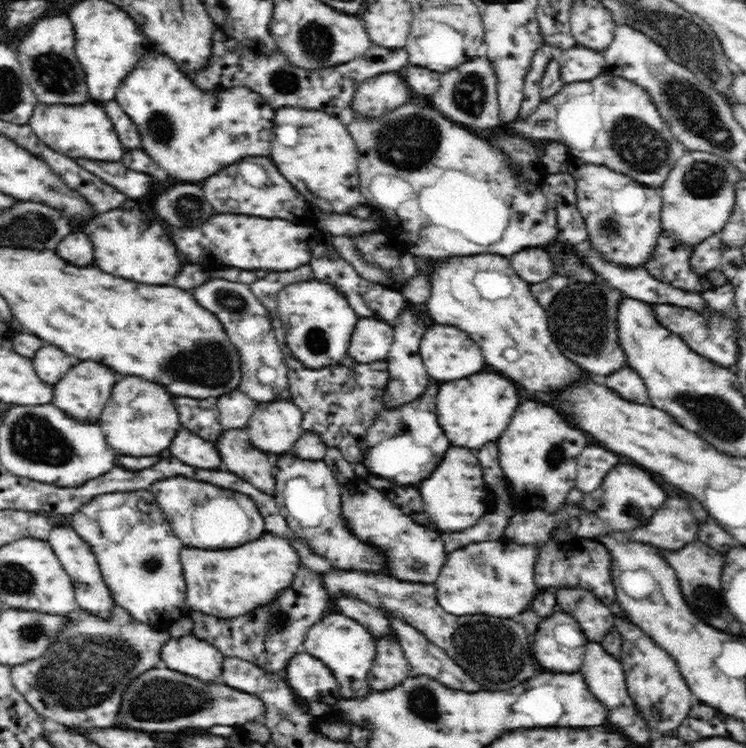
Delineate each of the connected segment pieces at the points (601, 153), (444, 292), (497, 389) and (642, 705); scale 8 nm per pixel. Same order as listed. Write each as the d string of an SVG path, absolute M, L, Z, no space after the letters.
M607 72L587 81L565 83L553 95L541 99L527 115L514 117L510 121L510 130L526 141L562 143L570 148L570 154L580 156L584 162L602 164L652 188L661 188L668 181L670 172L686 153L683 144L663 125L646 92L638 85Z
M464 256L438 268L432 296L426 302L433 322L458 326L476 338L486 362L514 378L528 392L560 400L568 390L588 384L592 374L568 360L546 328L547 312L531 293L530 284L518 277L509 257Z
M478 372L458 382L446 382L440 386L440 425L448 430L448 439L452 438L454 444L480 448L484 442L498 438L506 430L520 404L518 396L518 386L512 380L492 372Z
M617 618L617 628L624 639L624 655L622 655L624 660L621 663L626 673L630 695L636 701L638 708L644 712L644 716L650 722L654 722L652 726L656 730L668 732L676 728L682 722L682 718L688 714L694 696L686 687L675 660L636 623L626 623Z

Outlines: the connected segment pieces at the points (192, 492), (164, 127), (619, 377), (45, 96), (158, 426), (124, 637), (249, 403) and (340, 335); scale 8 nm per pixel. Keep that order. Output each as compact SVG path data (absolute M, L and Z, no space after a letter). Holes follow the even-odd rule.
M174 474L168 478L160 478L150 484L150 490L156 496L156 504L166 515L170 526L184 546L200 548L220 548L220 546L242 546L250 540L260 538L266 530L266 521L262 511L258 509L252 495L234 489L224 488L204 480L194 480L184 474ZM212 500L230 500L240 508L240 516L214 516L214 518L198 518L198 512L208 506Z
M148 51L120 83L116 98L144 132L144 150L178 180L204 180L248 156L269 156L275 110L245 88L208 94L198 90L174 62Z
M626 366L626 368L620 368L612 374L608 374L606 376L606 386L612 388L614 392L630 402L648 402L648 404L652 402L642 376L634 370L634 367Z
M44 14L35 19L18 45L20 64L37 100L79 105L92 100L84 67L76 55L74 23L67 14Z
M126 376L116 384L116 390L108 400L108 406L103 410L99 418L108 444L120 450L122 454L130 454L138 458L156 456L164 452L170 446L176 430L180 428L178 412L176 412L176 404L172 402L172 396L158 384L152 384L136 376Z
M120 606L115 609L115 616L112 621L100 621L83 611L71 627L76 630L64 633L43 658L12 667L14 687L40 717L80 732L112 728L118 698L128 682L145 670L162 665L160 649L171 638L168 629L141 622Z
M230 392L220 396L220 410L222 410L222 426L228 430L242 430L247 428L257 407L257 401L242 392Z
M308 280L284 288L278 294L278 314L288 346L300 362L312 369L320 369L334 362L342 362L350 348L352 334L361 316L348 301L346 293L336 283Z

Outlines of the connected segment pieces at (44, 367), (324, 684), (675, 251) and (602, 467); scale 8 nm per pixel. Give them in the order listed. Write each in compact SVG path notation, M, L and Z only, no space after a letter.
M52 344L36 350L34 356L36 372L40 374L40 378L44 378L44 382L58 382L72 366L76 366L76 362L80 362L76 356L70 356L62 348Z
M312 654L294 656L284 670L288 670L286 678L291 688L294 688L302 698L316 700L320 692L328 692L328 690L332 690L334 696L340 696L340 684L334 678L332 670Z
M663 228L657 234L642 267L653 278L676 290L703 295L711 289L710 274L699 274L698 269L694 269L692 256L695 245Z
M588 446L578 456L578 470L574 479L574 488L580 492L592 492L600 486L604 475L618 462L618 456L600 446Z

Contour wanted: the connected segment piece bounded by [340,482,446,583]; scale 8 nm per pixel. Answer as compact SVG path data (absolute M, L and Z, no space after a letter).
M364 482L341 485L340 516L345 528L358 542L380 554L381 566L387 575L404 582L435 582L446 558L440 534L414 524L414 520L402 514L380 490Z

